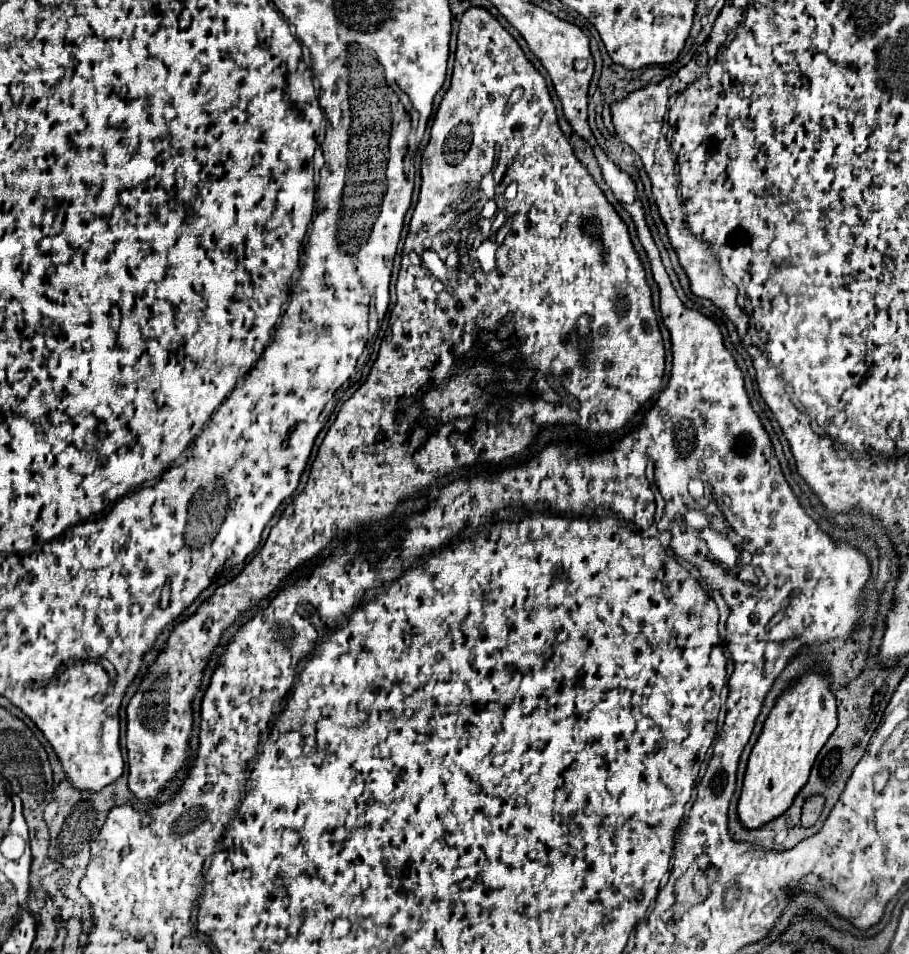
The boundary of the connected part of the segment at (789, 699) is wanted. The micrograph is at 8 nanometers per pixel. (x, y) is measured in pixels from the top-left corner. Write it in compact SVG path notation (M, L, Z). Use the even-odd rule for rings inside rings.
M824 668L800 676L772 708L764 730L750 754L742 794L738 800L738 818L744 828L760 828L782 816L796 794L808 782L812 764L836 728L836 700L830 692L830 678Z

